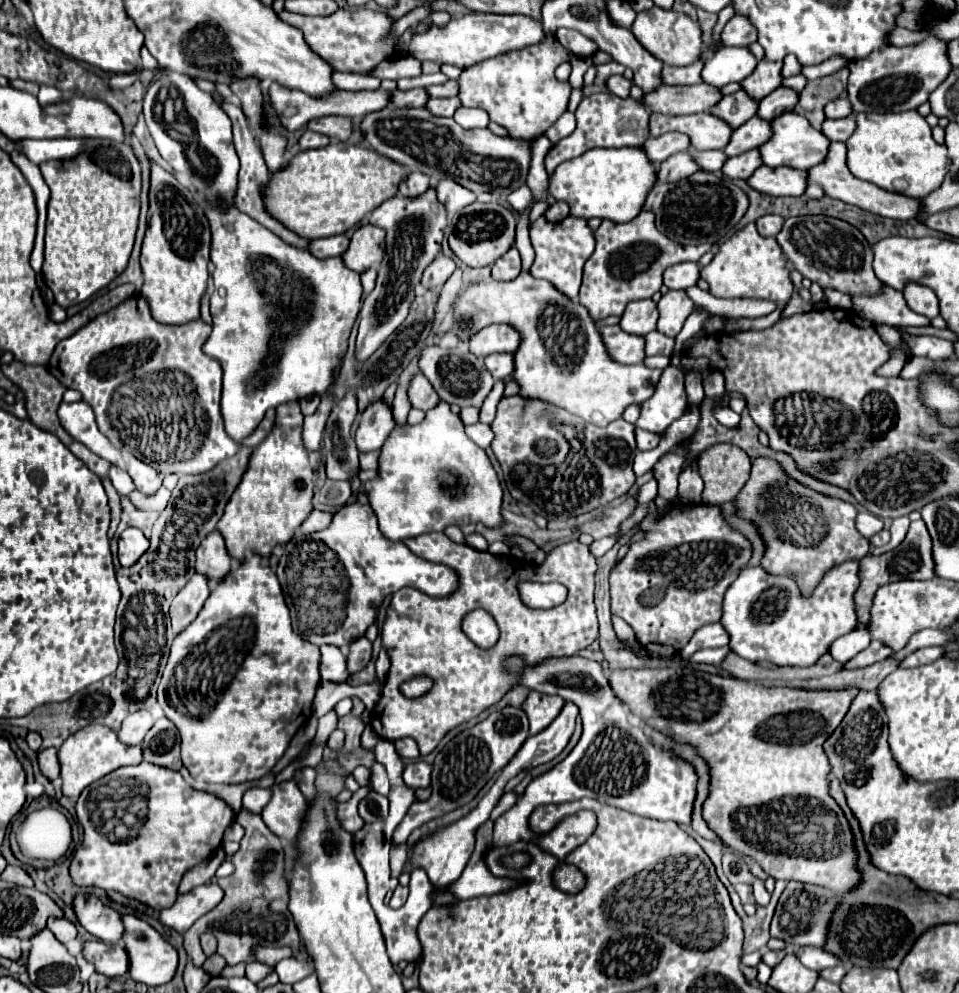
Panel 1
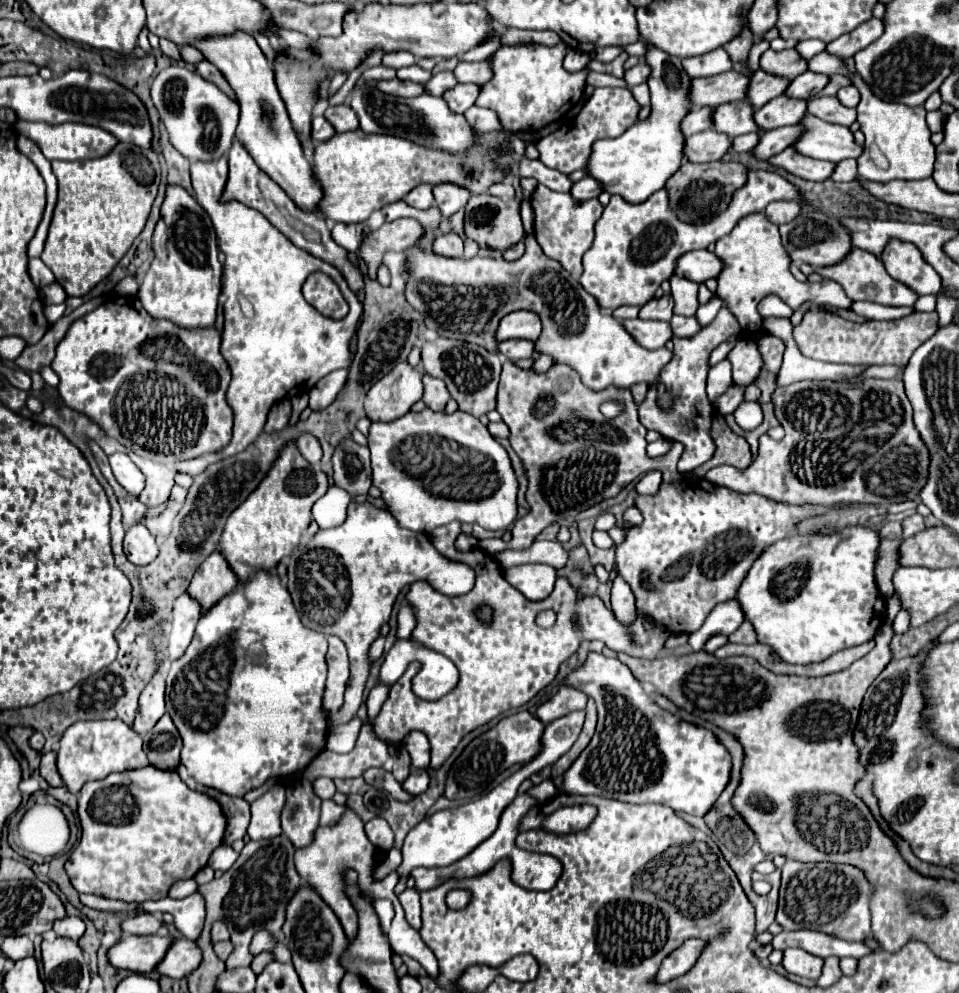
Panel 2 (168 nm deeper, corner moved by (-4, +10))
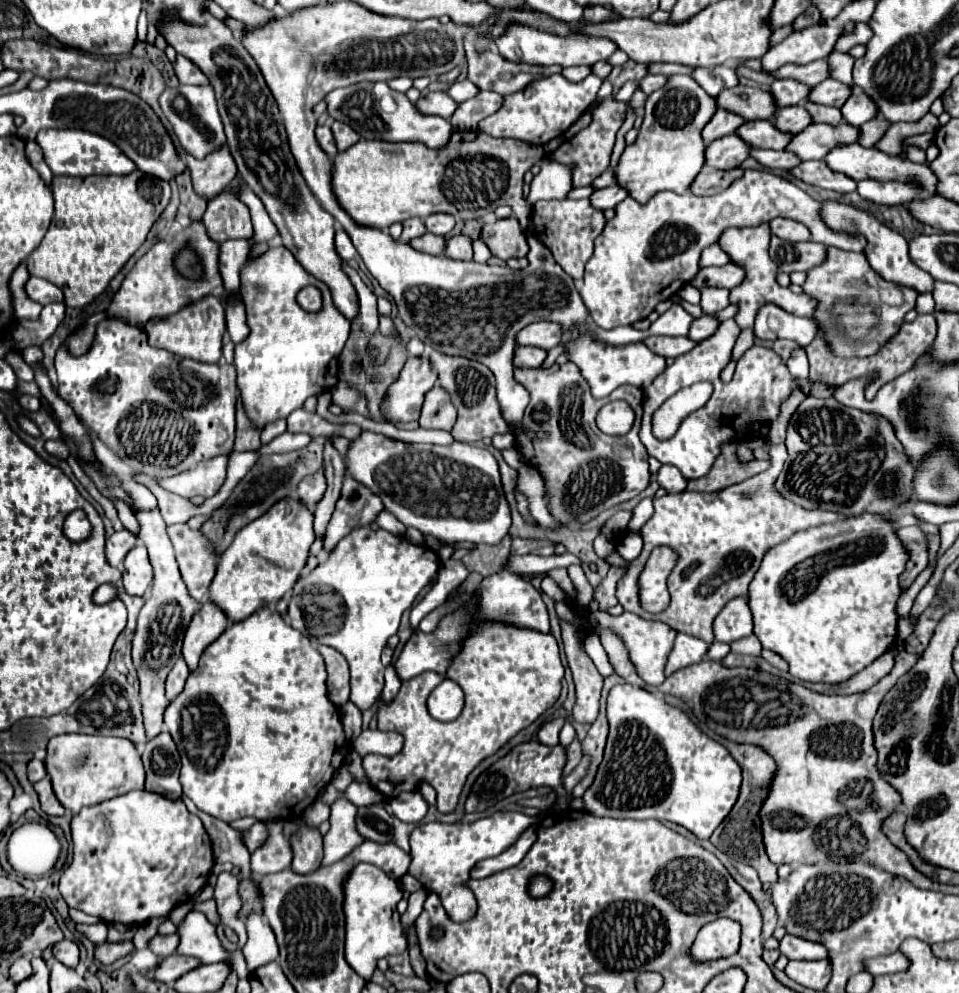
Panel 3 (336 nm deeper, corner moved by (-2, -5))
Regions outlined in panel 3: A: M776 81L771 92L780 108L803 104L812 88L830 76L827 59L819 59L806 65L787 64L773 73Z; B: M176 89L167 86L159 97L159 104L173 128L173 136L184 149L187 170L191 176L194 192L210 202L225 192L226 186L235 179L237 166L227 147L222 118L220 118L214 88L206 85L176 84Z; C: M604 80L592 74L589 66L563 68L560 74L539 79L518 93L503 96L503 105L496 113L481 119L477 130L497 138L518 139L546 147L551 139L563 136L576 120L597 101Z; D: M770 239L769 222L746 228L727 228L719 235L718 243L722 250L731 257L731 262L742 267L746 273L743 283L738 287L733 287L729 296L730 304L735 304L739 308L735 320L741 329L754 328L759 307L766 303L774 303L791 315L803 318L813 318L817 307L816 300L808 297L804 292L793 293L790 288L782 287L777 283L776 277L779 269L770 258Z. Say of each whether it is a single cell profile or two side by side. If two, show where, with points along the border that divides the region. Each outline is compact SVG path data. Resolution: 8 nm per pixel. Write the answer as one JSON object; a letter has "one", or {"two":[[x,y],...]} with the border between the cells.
{"A":{"two":[[776,80],[778,78],[794,78],[812,87]]},"B":{"two":[[225,143],[201,158],[195,157],[190,152],[185,153]]},"C":{"two":[[561,72],[573,82],[579,81],[588,74],[591,74]]},"D":"one"}

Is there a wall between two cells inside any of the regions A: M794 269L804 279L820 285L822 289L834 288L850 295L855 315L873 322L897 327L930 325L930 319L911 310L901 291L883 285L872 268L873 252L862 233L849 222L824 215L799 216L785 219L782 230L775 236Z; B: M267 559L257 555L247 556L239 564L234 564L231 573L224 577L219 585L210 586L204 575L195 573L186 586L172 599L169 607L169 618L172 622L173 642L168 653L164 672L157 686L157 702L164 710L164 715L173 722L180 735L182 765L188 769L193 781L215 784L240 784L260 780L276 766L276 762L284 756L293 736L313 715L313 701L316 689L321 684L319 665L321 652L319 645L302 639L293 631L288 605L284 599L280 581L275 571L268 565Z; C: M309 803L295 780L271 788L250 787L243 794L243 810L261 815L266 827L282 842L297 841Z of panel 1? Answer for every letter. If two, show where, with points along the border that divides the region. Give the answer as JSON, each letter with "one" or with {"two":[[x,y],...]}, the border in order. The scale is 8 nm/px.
{"A":{"two":[[882,284],[870,294],[867,292],[848,294]]},"B":{"two":[[212,586],[195,619],[177,636],[173,637]]},"C":{"two":[[271,788],[270,799],[261,809],[261,815]]}}

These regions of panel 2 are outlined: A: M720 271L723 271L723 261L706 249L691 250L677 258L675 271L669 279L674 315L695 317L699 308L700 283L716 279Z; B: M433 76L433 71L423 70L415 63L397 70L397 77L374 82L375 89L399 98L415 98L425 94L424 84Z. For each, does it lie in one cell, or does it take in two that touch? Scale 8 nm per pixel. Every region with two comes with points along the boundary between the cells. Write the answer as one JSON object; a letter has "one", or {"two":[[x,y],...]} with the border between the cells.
{"A":{"two":[[672,275],[686,279],[699,283]]},"B":{"two":[[397,76],[399,79],[423,84]]}}

